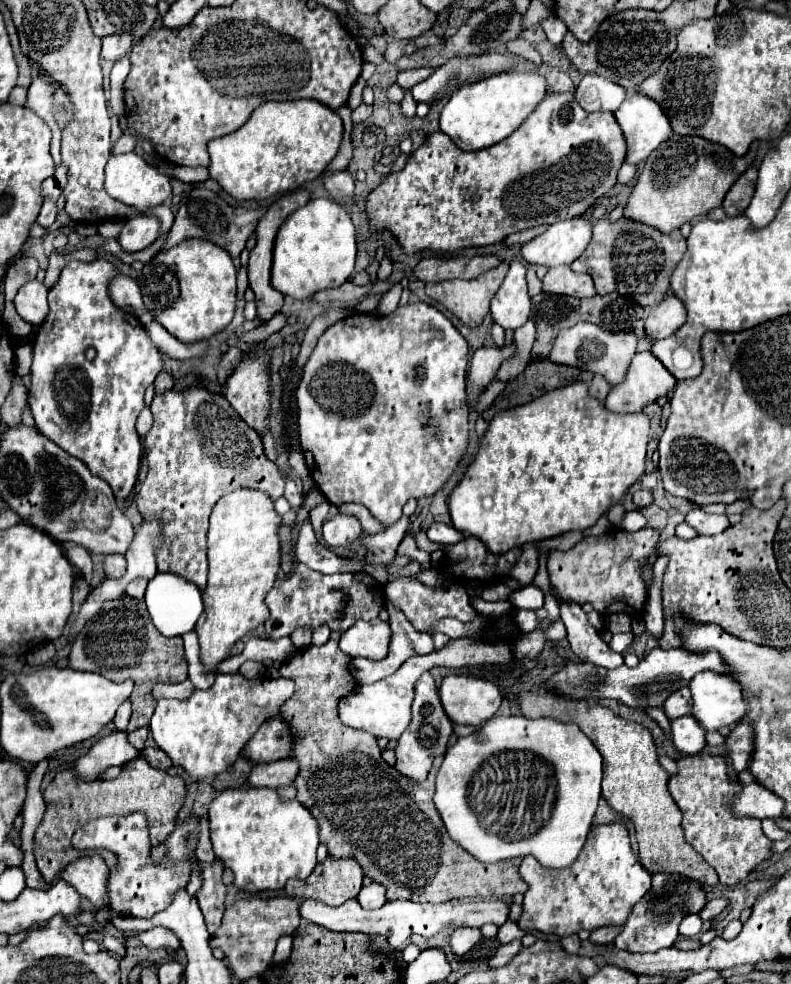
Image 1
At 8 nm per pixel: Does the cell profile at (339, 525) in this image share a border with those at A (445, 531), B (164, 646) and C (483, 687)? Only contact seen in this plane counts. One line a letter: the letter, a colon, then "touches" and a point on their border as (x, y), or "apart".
A: apart
B: apart
C: apart

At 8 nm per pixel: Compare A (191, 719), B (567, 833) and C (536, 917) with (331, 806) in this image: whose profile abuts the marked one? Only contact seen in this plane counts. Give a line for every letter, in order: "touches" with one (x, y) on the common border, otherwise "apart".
A: touches (291, 695)
B: touches (454, 840)
C: touches (521, 877)

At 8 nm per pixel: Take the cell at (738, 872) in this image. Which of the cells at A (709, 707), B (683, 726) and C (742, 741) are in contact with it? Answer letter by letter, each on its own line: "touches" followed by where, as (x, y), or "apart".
A: apart
B: touches (690, 755)
C: touches (728, 764)

